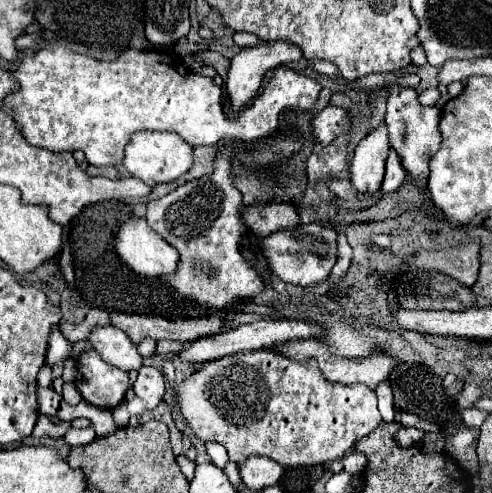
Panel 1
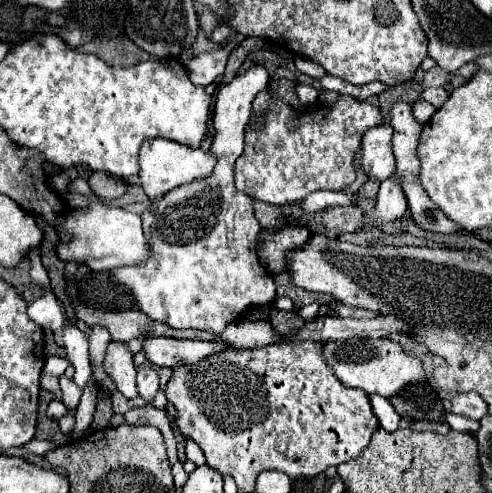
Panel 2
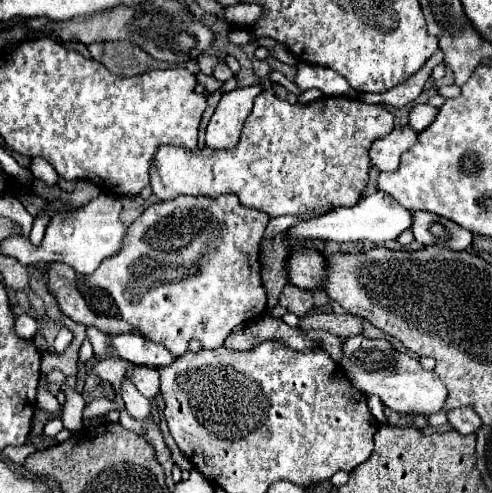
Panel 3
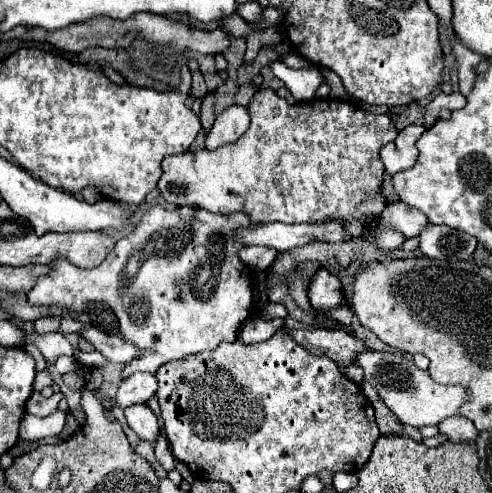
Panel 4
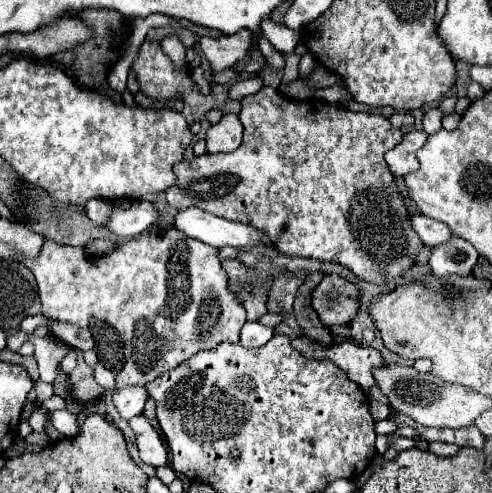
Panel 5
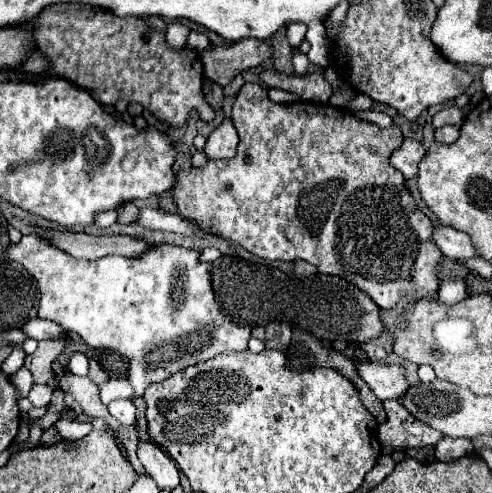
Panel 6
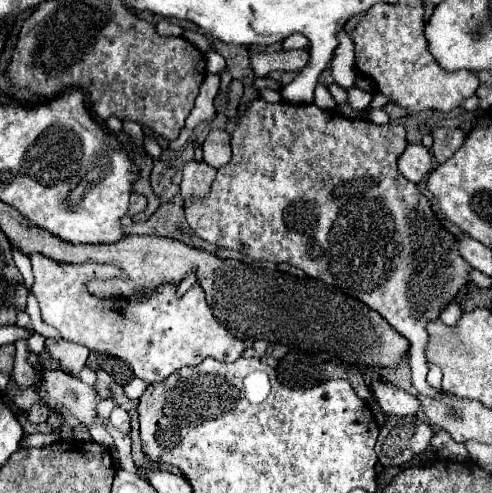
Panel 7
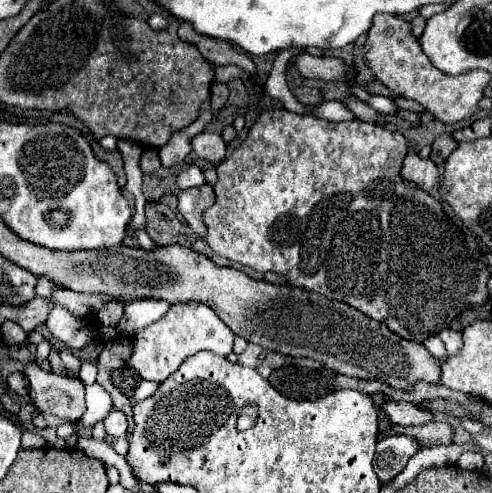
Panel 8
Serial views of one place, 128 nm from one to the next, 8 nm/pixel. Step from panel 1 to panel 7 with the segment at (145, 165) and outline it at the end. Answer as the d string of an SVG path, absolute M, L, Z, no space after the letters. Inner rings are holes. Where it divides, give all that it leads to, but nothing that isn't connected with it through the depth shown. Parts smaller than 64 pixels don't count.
M258 98L248 106L248 112L244 114L236 132L232 134L232 160L226 166L218 168L218 174L216 174L216 180L214 180L212 190L208 194L208 200L206 198L198 200L198 202L190 204L188 208L184 208L184 212L186 212L186 220L190 224L190 228L202 240L206 240L206 242L210 242L218 248L238 250L244 256L250 256L250 258L260 260L260 262L288 262L288 264L300 268L306 276L322 278L322 282L342 288L344 292L348 292L350 296L354 296L356 300L366 304L368 308L376 310L396 332L400 332L410 342L410 348L412 348L410 350L412 352L410 354L410 368L412 368L414 388L428 398L436 398L436 390L426 382L426 374L428 374L428 366L426 366L428 332L426 332L426 326L428 326L428 322L438 320L440 312L452 300L456 300L458 292L470 282L472 266L462 260L462 256L458 252L458 238L452 236L442 226L442 222L436 218L436 214L432 212L430 200L418 192L416 184L412 184L410 180L406 180L398 172L396 162L402 156L404 148L406 148L404 126L398 126L398 124L378 126L378 124L372 124L372 122L366 122L366 120L346 118L336 110L320 110L316 104L300 104L300 106L288 104L288 102L270 104L262 98Z

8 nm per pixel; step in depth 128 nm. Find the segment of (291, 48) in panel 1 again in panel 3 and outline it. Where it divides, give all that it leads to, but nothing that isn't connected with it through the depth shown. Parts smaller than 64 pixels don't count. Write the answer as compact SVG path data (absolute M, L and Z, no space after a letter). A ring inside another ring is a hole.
M250 86L222 94L218 108L206 128L208 148L234 148L238 144L240 130L252 110L258 92L260 86ZM180 196L152 204L130 224L120 252L104 260L94 274L84 278L84 284L88 288L106 290L114 298L122 320L132 324L146 340L164 344L172 356L186 354L192 340L198 340L206 350L220 348L236 326L254 320L266 308L260 242L268 220L266 214L244 208L236 196L218 196L216 200Z

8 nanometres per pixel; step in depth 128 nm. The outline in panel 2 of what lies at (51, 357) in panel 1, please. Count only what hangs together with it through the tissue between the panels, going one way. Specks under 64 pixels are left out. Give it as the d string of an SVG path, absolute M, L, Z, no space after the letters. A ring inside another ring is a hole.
M42 286L46 292L28 306L28 316L34 324L44 330L58 330L64 324L64 314L56 302L56 296L48 286Z

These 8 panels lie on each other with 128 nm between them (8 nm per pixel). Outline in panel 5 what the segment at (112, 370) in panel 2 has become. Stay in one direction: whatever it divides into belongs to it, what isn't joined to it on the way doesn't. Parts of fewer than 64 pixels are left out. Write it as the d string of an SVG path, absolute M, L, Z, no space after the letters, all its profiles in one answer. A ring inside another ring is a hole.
M136 416L128 424L136 434L136 444L138 444L142 462L150 464L154 468L168 466L168 450L162 442L160 434L148 424L148 420L144 416Z

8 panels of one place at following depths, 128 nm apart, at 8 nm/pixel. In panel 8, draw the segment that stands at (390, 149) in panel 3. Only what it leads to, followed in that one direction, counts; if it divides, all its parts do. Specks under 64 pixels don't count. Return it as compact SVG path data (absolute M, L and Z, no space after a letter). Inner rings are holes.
M412 152L404 158L402 176L404 176L404 180L420 186L426 192L432 190L432 188L436 188L438 180L440 180L436 164L430 158L422 160L418 154L412 154Z

